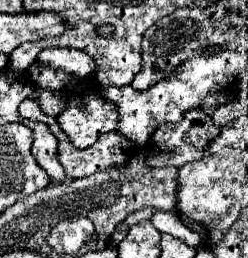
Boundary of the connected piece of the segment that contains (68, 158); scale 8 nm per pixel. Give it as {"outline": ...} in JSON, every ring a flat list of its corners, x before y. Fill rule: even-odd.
{"outline":[[31,100,21,102,19,114,21,114,23,118,27,118,27,120,39,120,39,122,45,122,45,124,49,126,51,134,55,134,55,138,57,138,57,142,59,142,59,162,61,162,61,166,65,168,67,178,71,178,71,180,73,180,73,178,83,178,83,176,95,174,97,170,105,170,105,168,113,168,113,166,125,166,125,164,129,162,129,158,133,156,133,144,131,144,127,138,123,138,121,134,117,134,117,132,107,132,107,134,103,134,103,136,101,136,93,146,89,146,89,148,83,148,83,150,75,148,75,146,69,142,67,134,61,130,57,118,51,118,51,116,47,116,47,114,43,114,41,110,37,110,37,102,31,102]]}

